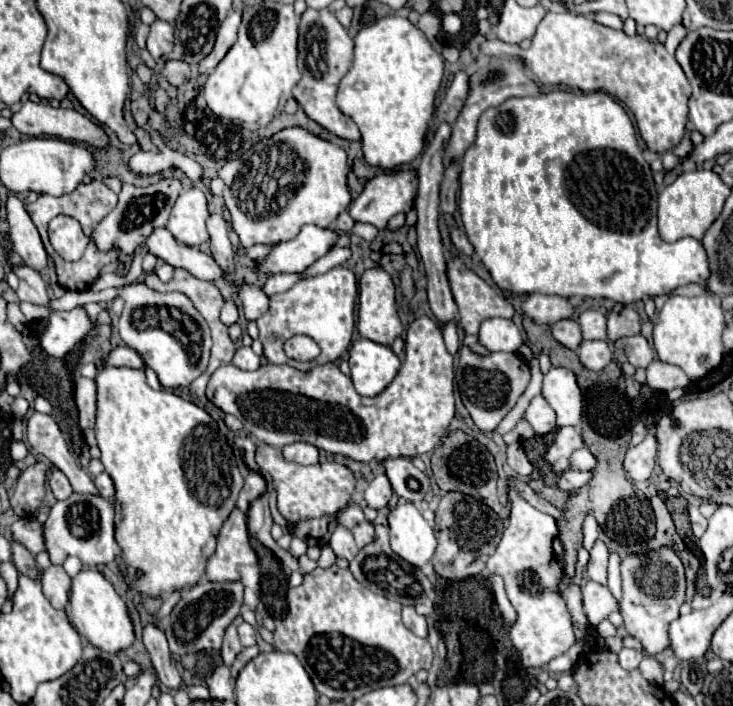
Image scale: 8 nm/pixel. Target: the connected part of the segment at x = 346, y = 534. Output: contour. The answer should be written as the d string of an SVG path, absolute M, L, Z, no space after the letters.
M337 524L337 528L333 530L331 540L329 540L329 546L331 546L333 552L337 554L337 558L345 558L345 560L349 560L349 562L351 562L351 560L357 556L357 552L359 552L351 530L345 528L345 526L341 526L341 524Z

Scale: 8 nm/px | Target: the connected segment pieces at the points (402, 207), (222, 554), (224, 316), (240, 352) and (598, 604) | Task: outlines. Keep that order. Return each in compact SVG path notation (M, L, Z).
M401 168L395 174L379 174L373 180L369 180L363 188L363 192L357 196L357 200L351 202L349 206L349 216L355 222L367 222L377 228L383 228L395 214L399 212L409 212L411 210L411 200L417 194L417 174L411 168Z
M235 508L217 536L217 550L207 562L207 578L233 582L241 578L239 568L249 564L257 564L257 556L247 532L247 516Z
M225 302L223 310L221 310L221 322L227 324L227 326L231 326L231 324L237 322L237 318L239 318L239 314L237 314L235 304L233 302Z
M237 348L235 352L235 358L233 358L233 364L241 370L257 370L259 368L259 356L251 350L251 348Z
M587 582L583 588L583 608L593 626L601 624L603 620L609 618L611 612L617 610L617 600L609 592L607 586L597 584L597 582Z

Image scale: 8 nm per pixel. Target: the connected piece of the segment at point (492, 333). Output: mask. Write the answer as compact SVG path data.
M489 318L481 324L479 340L491 352L517 352L517 348L523 344L523 334L513 320Z

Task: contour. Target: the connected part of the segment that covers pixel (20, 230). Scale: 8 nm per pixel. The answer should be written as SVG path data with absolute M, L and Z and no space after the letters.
M9 196L5 208L13 248L27 262L27 266L31 266L33 270L41 270L43 266L47 266L47 252L41 244L41 236L31 216L25 210L25 204L17 196Z

